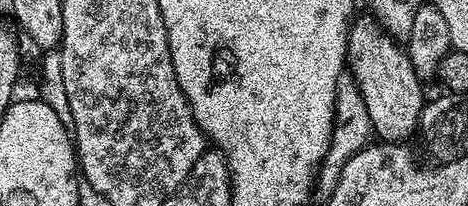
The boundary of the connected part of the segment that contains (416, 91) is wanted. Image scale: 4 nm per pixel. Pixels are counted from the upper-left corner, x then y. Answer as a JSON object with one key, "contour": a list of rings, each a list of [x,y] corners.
{"contour":[[[362,27],[350,36],[348,47],[352,52],[354,79],[358,82],[355,83],[356,89],[364,97],[373,134],[384,143],[405,143],[411,138],[409,135],[413,136],[420,127],[424,83],[416,77],[405,50],[397,47],[394,44],[397,42],[389,34],[375,31],[370,27]]]}

